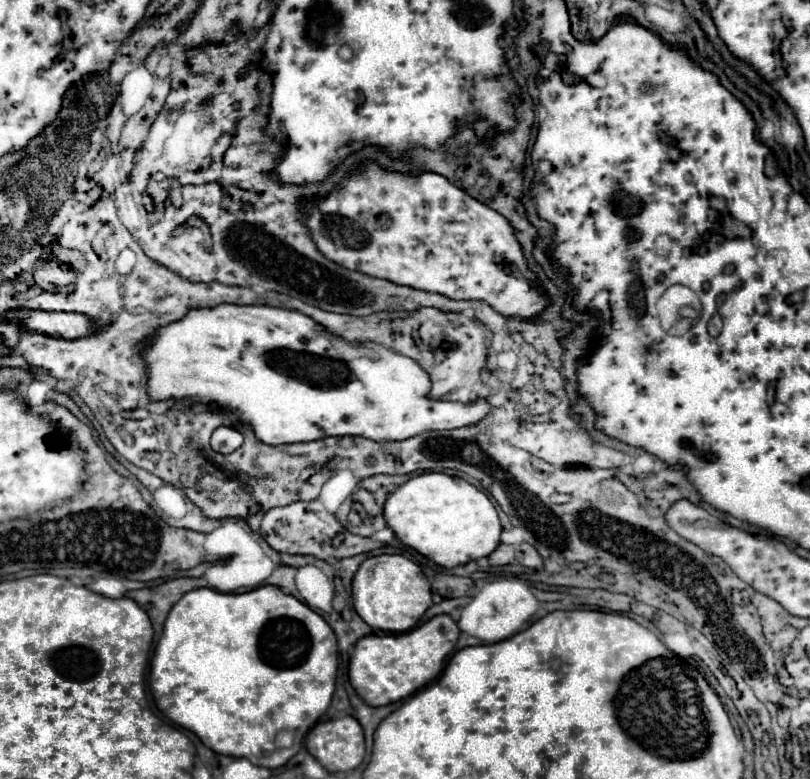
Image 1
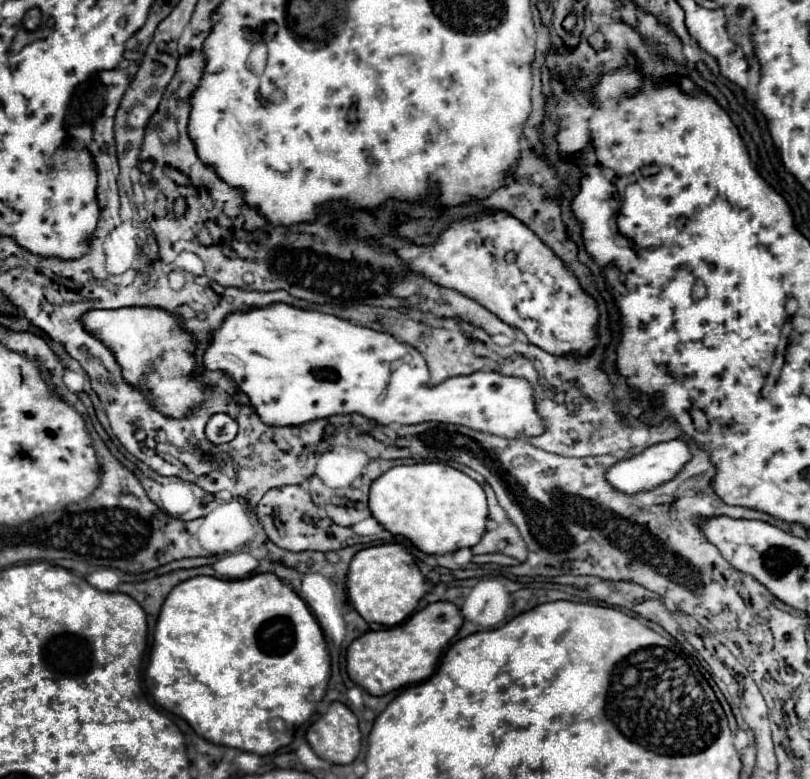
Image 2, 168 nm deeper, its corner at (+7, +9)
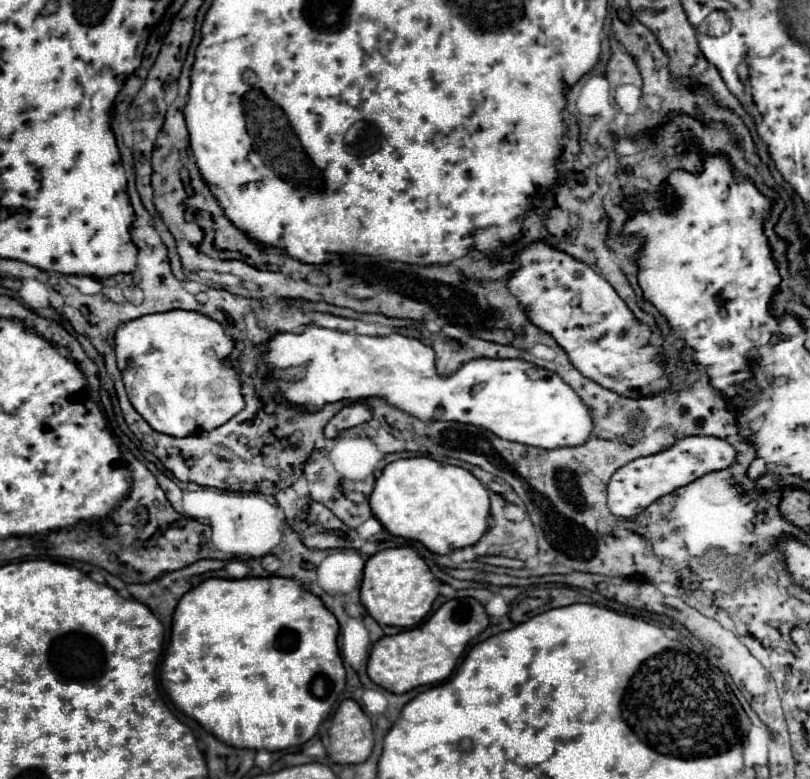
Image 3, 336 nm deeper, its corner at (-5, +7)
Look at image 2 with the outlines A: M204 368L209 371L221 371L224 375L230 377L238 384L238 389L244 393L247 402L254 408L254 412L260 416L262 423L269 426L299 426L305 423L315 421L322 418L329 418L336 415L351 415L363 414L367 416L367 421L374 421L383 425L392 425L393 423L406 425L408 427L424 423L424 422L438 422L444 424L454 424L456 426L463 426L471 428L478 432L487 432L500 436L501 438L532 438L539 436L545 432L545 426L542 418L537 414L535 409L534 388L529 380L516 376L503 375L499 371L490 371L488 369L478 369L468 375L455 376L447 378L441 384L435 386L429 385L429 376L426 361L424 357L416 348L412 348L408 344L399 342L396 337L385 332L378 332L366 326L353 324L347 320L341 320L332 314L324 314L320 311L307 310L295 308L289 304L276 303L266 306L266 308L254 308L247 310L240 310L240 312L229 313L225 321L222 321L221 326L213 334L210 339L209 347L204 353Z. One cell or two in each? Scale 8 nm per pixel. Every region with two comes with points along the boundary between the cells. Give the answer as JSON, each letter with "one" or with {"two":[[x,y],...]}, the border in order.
{"A":"one"}

